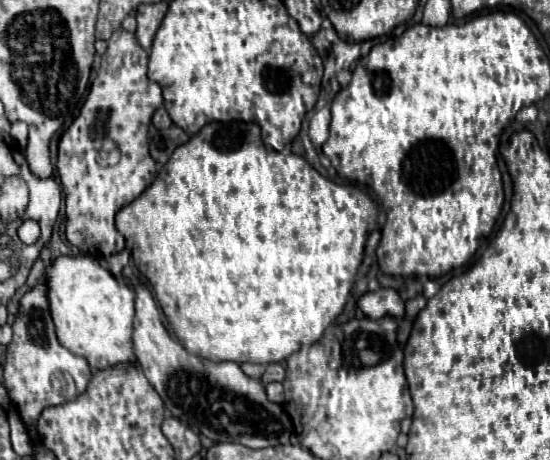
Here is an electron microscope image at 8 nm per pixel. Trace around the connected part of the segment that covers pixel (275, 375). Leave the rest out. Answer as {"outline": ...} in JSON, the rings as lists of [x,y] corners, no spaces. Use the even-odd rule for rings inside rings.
{"outline":[[[269,364],[265,368],[265,374],[261,378],[263,384],[269,384],[269,382],[283,382],[285,378],[285,366],[283,364]]]}

